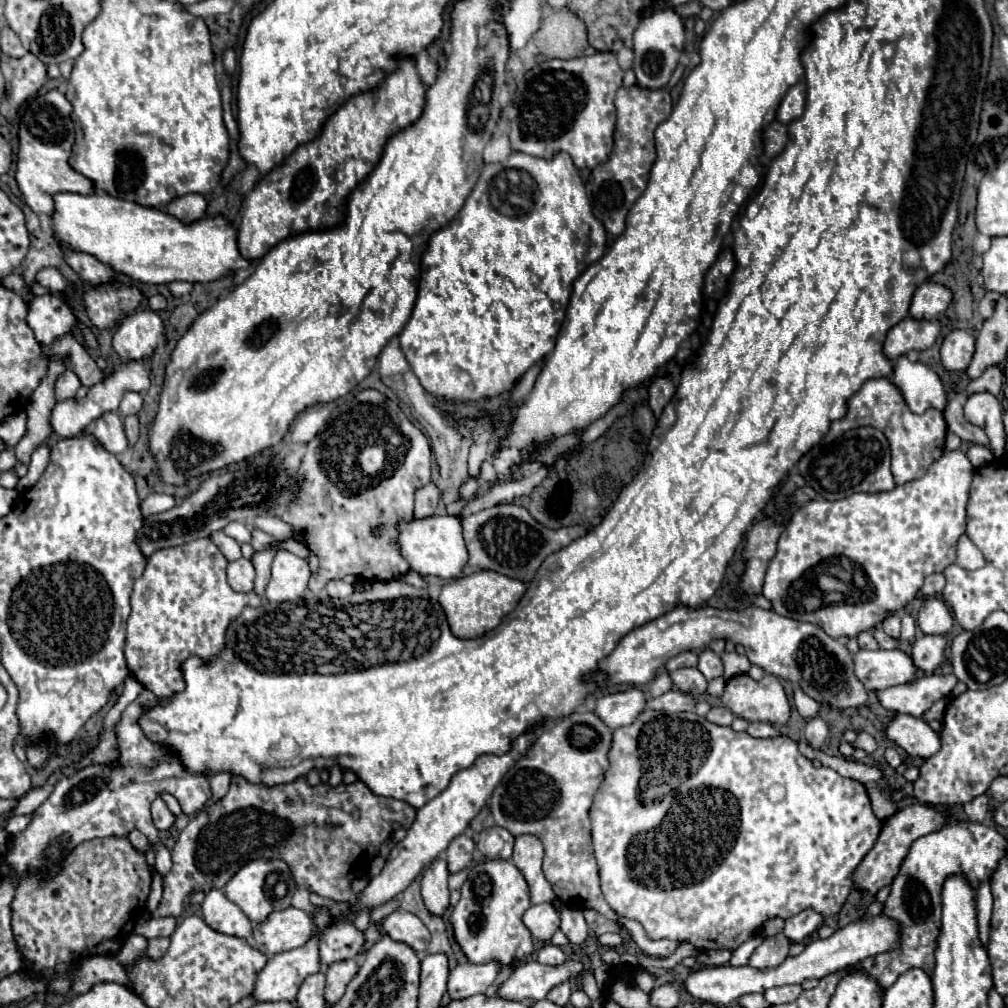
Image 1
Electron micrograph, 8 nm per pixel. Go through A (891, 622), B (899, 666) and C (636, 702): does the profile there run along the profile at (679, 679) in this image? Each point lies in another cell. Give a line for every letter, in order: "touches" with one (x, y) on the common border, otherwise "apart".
A: apart
B: apart
C: apart

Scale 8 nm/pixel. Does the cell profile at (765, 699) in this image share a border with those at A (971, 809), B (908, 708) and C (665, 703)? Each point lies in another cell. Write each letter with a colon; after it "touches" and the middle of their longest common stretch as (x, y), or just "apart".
A: apart
B: apart
C: apart

